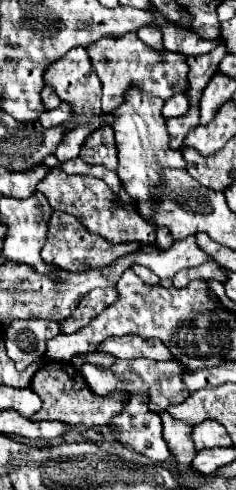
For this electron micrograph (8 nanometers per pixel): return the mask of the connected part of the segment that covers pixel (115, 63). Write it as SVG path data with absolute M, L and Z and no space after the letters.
M127 33L123 37L105 37L91 47L87 47L91 63L103 83L103 111L109 113L123 103L123 95L131 85L147 91L153 97L169 99L175 93L183 93L187 89L187 73L189 65L181 53L171 51L153 51L145 43L139 41L135 33Z

